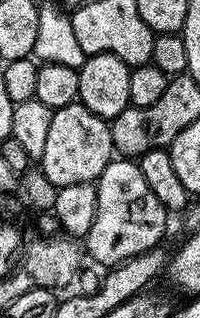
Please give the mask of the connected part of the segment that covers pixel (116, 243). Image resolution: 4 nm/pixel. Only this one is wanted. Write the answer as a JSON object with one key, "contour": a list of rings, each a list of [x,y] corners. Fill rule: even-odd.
{"contour":[[[114,158],[95,181],[97,186],[97,209],[95,222],[87,237],[87,252],[104,266],[121,264],[127,258],[143,254],[162,243],[161,235],[165,232],[165,208],[151,194],[147,178],[143,178],[140,163],[133,158]]]}

